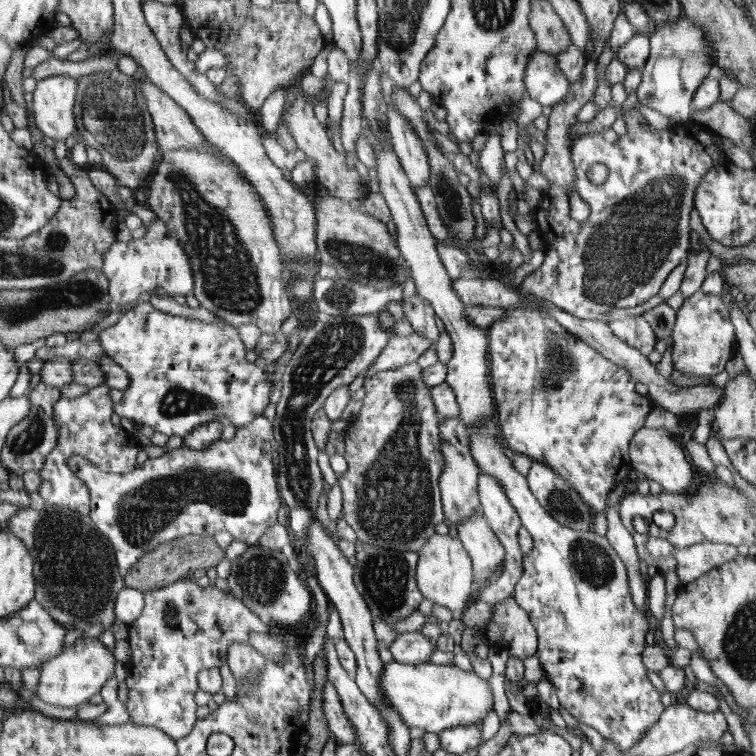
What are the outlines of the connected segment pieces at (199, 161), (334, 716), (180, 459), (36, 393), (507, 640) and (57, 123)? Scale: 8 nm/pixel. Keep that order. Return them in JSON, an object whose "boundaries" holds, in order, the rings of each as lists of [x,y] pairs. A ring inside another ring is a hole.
{"boundaries":[[[[196,148],[192,150],[174,150],[166,151],[164,154],[163,162],[160,162],[160,167],[152,179],[152,182],[148,184],[150,193],[148,194],[148,204],[150,209],[153,210],[158,218],[164,221],[166,226],[171,227],[171,234],[175,234],[176,238],[179,238],[179,243],[183,246],[183,249],[187,251],[188,258],[191,261],[192,274],[195,277],[194,296],[198,299],[201,307],[207,308],[211,313],[214,313],[217,317],[220,317],[228,325],[238,328],[242,324],[255,324],[260,328],[262,333],[275,333],[280,331],[282,323],[288,316],[290,316],[292,306],[290,304],[291,298],[289,297],[287,290],[287,276],[286,269],[281,261],[281,249],[278,242],[273,238],[273,228],[271,219],[265,211],[265,206],[261,203],[261,194],[258,192],[258,188],[252,184],[250,180],[247,181],[243,177],[243,174],[237,166],[234,166],[232,162],[226,162],[222,158],[216,158],[212,154],[206,152],[200,152]]],[[[326,679],[323,695],[324,714],[328,721],[329,730],[338,743],[352,744],[357,742],[357,734],[355,733],[352,723],[343,711],[343,706],[334,688],[333,682]]],[[[263,414],[256,415],[252,422],[248,423],[244,428],[240,427],[235,436],[225,441],[224,439],[215,440],[210,443],[206,448],[200,450],[192,450],[186,445],[182,445],[176,450],[171,452],[164,451],[164,455],[157,458],[149,458],[145,460],[139,467],[136,467],[129,473],[104,473],[96,465],[93,465],[87,458],[82,455],[73,456],[67,460],[68,466],[78,474],[79,478],[82,478],[88,487],[88,491],[91,492],[91,512],[88,514],[91,520],[94,520],[96,528],[103,532],[109,540],[112,542],[112,546],[116,548],[116,559],[119,563],[120,570],[124,570],[124,574],[128,574],[128,570],[148,552],[152,552],[154,548],[158,548],[160,544],[164,542],[172,542],[182,536],[188,536],[188,534],[212,537],[215,538],[217,533],[226,531],[232,535],[233,540],[240,540],[248,545],[258,544],[258,538],[262,534],[267,533],[272,526],[276,523],[276,512],[282,504],[280,496],[278,496],[279,482],[276,482],[276,468],[274,468],[274,454],[272,454],[272,444],[270,444],[270,436],[272,436],[272,442],[274,442],[275,432],[272,432],[272,423]]],[[[41,380],[26,393],[29,393],[29,404],[31,404],[28,414],[13,426],[2,450],[2,465],[11,473],[18,475],[23,475],[28,470],[40,470],[48,454],[58,444],[59,437],[59,428],[53,417],[53,408],[60,398],[60,389]]],[[[513,596],[492,605],[495,609],[494,615],[488,623],[494,621],[502,628],[502,635],[493,647],[508,651],[509,656],[518,657],[522,662],[529,656],[536,655],[539,649],[538,632],[535,631],[527,611]]],[[[48,77],[36,84],[31,104],[35,125],[54,141],[67,140],[77,128],[74,119],[77,81],[71,77]]]]}

